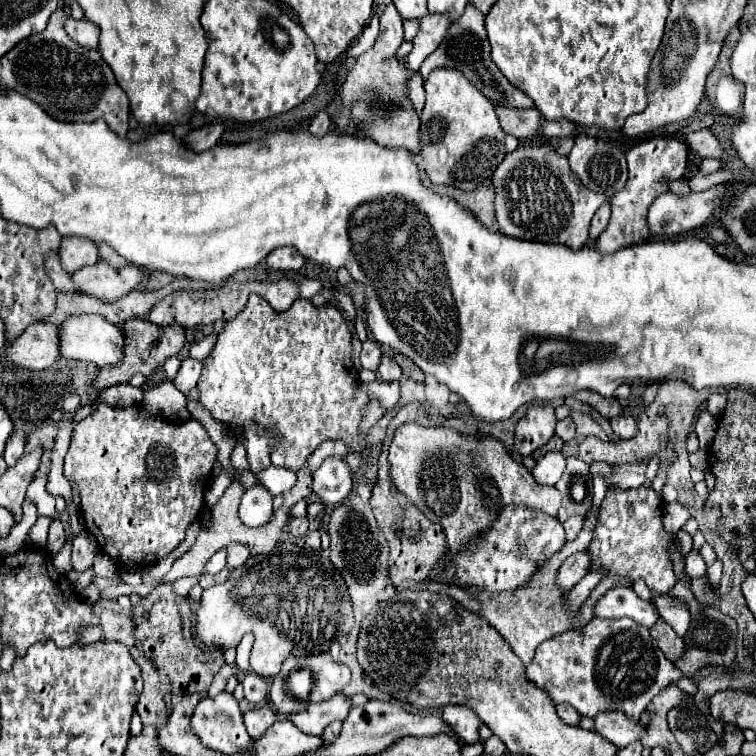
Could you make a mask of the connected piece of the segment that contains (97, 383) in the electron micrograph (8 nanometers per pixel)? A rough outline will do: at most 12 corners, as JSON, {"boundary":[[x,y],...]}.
{"boundary":[[146,319],[120,327],[120,363],[98,369],[104,391],[134,375],[152,375],[186,339],[178,325]]}

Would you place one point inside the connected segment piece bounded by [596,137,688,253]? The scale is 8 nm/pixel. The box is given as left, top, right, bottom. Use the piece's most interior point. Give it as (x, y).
(653, 164)

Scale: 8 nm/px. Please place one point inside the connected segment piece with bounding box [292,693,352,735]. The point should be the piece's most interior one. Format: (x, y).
(318, 716)

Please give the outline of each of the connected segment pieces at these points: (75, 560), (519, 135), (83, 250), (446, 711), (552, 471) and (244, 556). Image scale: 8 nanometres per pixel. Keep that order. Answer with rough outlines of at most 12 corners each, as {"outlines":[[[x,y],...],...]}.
{"outlines":[[[82,533],[72,541],[72,569],[92,567],[96,537]],[[496,107],[500,125],[518,141],[542,135],[538,109]],[[76,239],[62,241],[62,269],[70,275],[98,263],[96,245]],[[446,705],[442,717],[464,743],[480,741],[480,719],[468,707]],[[546,453],[530,469],[540,485],[556,485],[564,473],[564,455]],[[244,545],[228,547],[228,567],[240,567],[250,559]]]}

